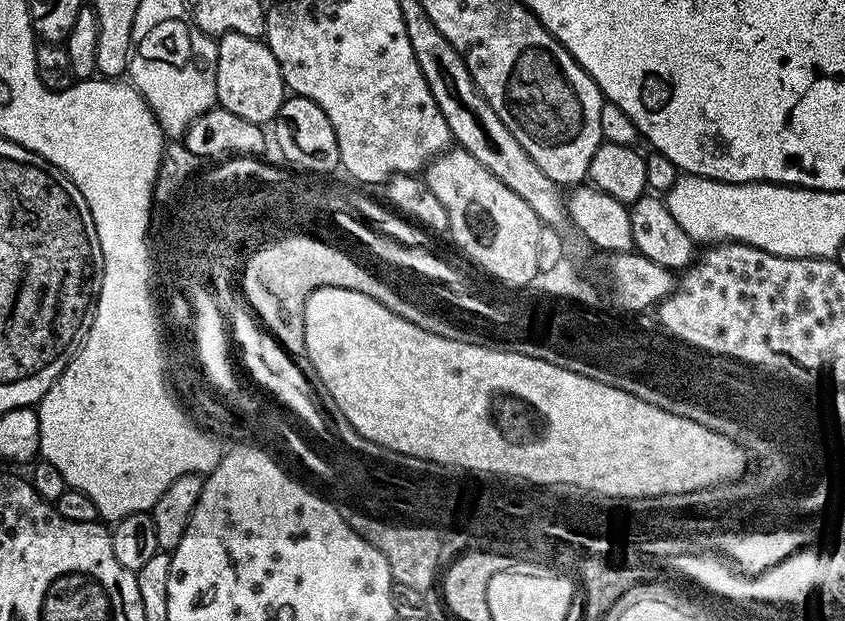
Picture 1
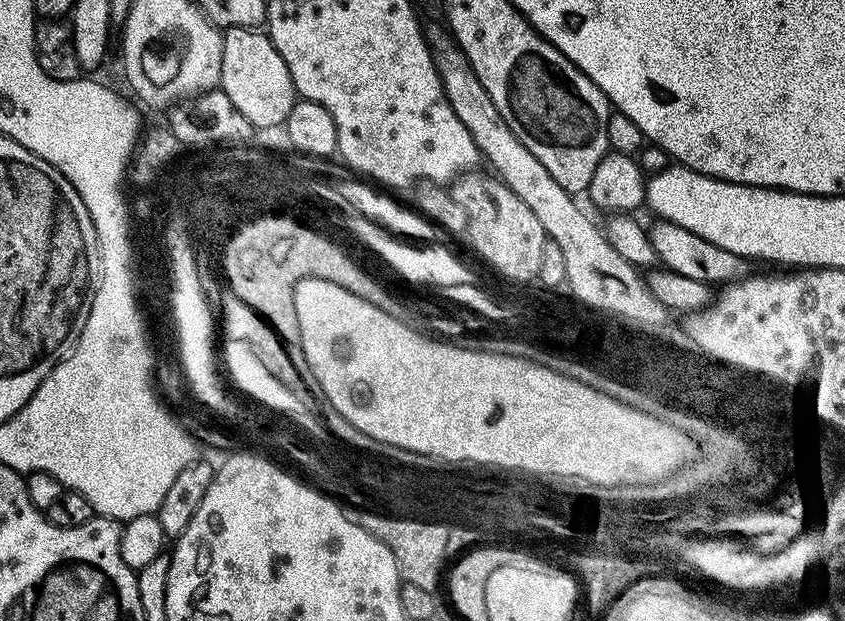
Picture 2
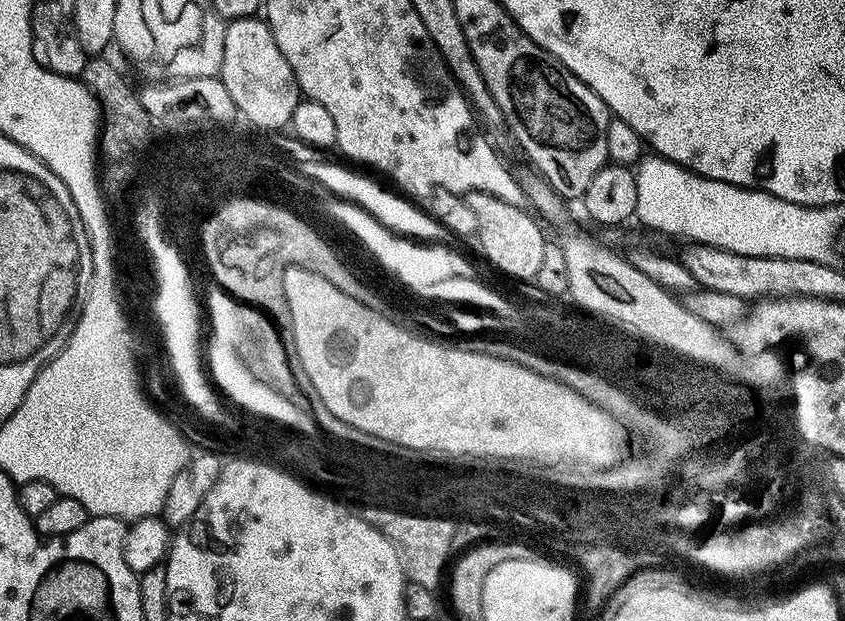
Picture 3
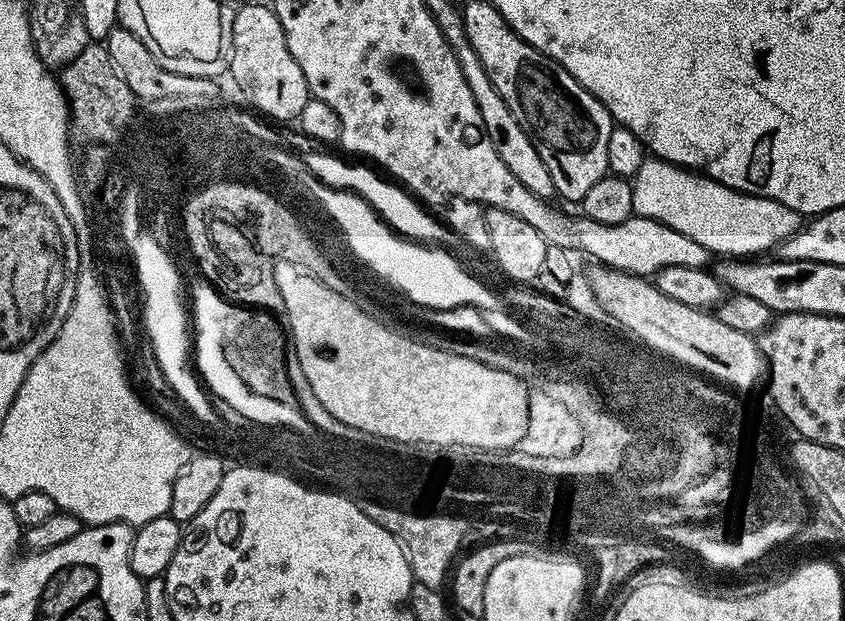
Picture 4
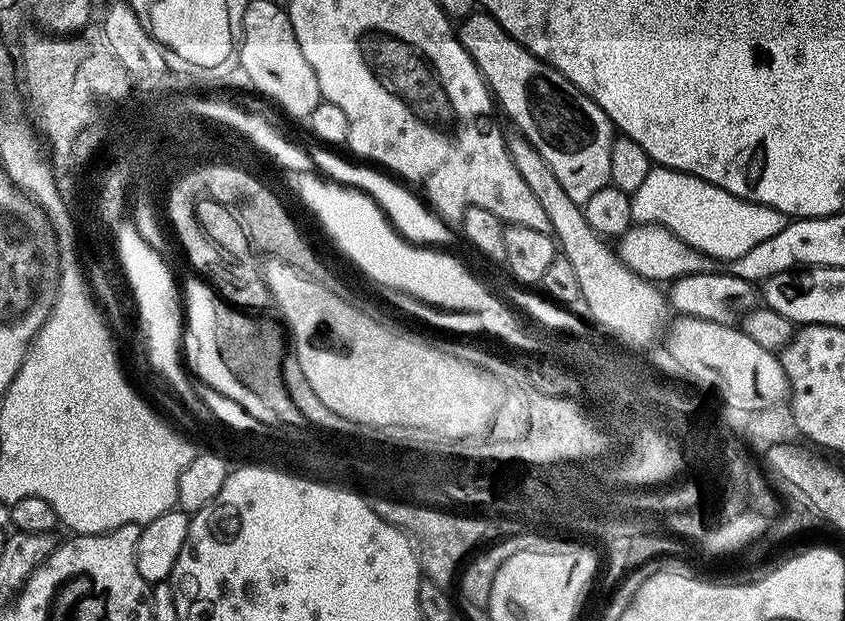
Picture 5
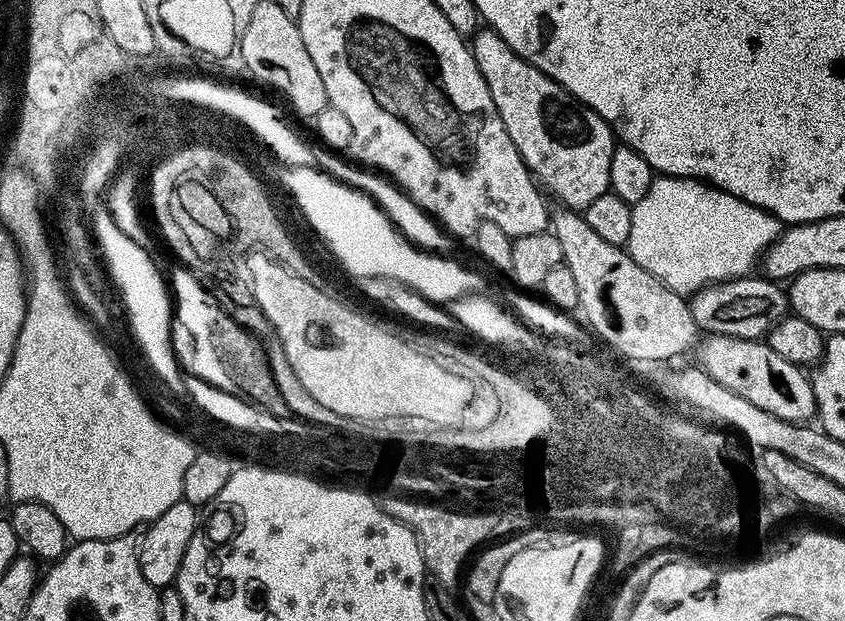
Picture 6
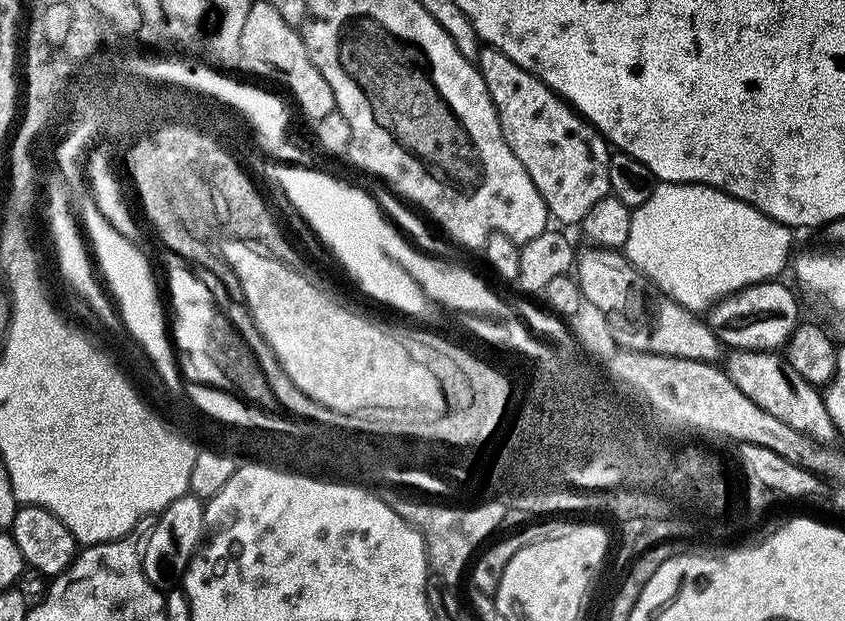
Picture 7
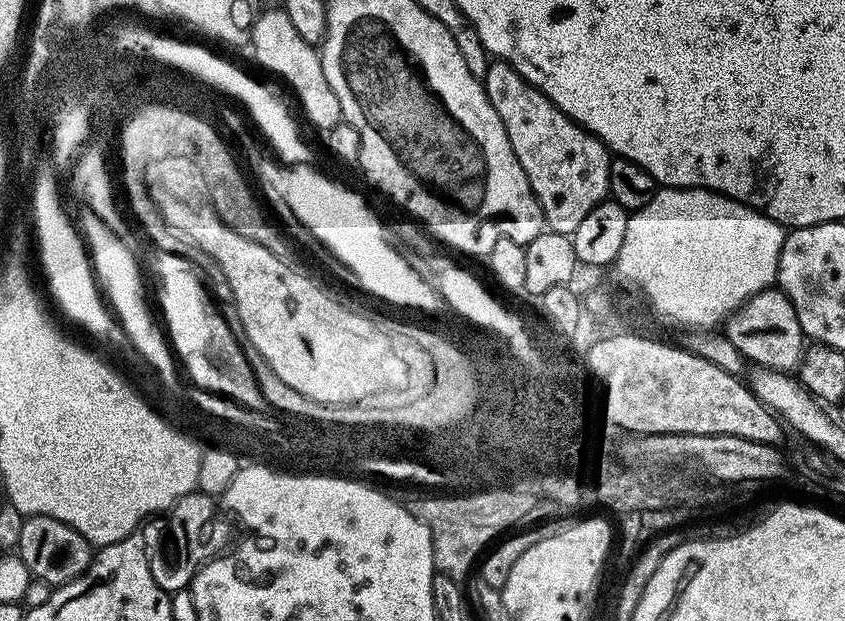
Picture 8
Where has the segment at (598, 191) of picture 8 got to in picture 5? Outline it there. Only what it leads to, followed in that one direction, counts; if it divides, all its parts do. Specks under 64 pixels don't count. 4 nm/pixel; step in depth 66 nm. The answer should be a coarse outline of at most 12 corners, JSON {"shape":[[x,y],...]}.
{"shape":[[486,11],[460,45],[575,204],[610,184],[610,118]]}

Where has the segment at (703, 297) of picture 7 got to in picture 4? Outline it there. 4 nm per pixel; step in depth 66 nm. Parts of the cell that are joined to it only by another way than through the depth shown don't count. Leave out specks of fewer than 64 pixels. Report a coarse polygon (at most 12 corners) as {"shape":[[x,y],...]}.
{"shape":[[645,158],[635,215],[724,258],[775,249],[800,213]]}

